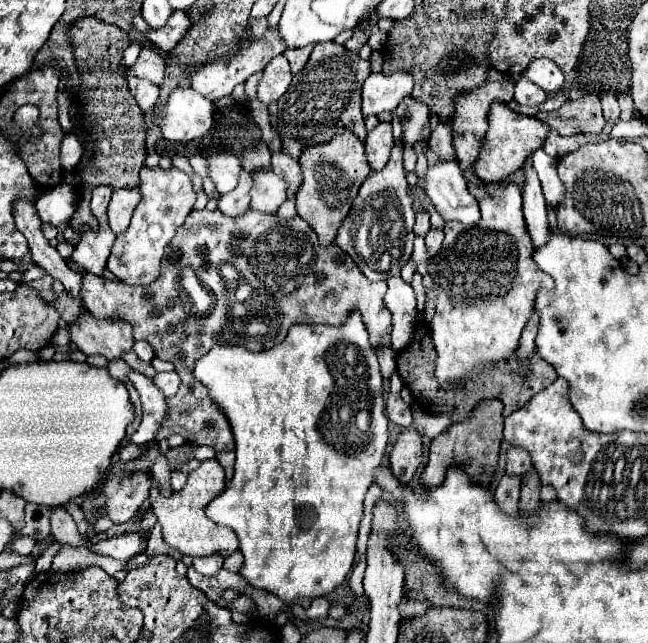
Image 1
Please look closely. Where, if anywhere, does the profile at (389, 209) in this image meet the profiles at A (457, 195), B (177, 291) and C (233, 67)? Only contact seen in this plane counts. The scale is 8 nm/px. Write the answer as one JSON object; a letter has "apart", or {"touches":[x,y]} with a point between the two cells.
{"A":{"touches":[411,199]},"B":{"touches":[363,272]},"C":"apart"}

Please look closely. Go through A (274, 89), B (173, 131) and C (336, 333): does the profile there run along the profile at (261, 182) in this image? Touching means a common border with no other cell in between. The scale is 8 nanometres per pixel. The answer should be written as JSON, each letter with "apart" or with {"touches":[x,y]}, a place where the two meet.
{"A":"apart","B":"apart","C":"apart"}

